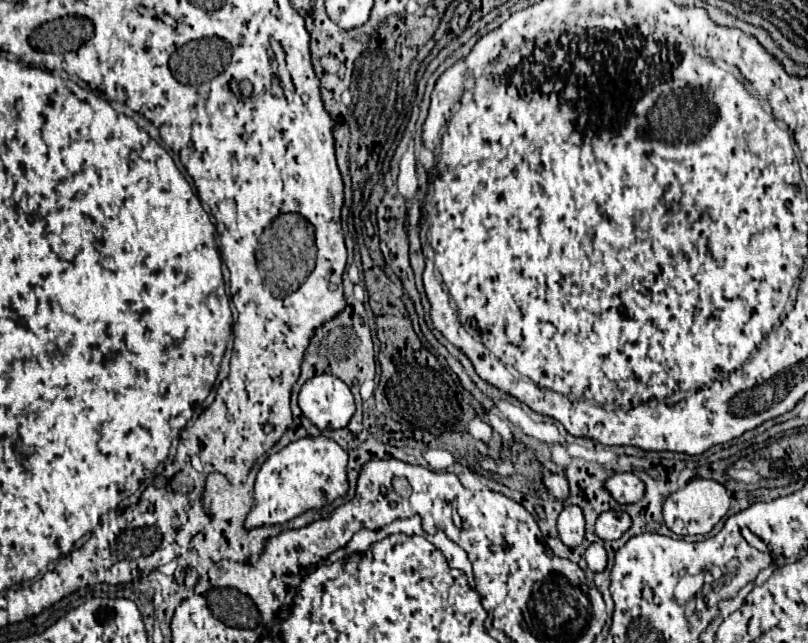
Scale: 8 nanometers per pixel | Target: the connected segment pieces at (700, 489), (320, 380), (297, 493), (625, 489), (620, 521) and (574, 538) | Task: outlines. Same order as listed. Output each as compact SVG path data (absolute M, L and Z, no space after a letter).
M692 478L682 490L670 494L662 508L666 526L678 536L708 534L726 516L728 510L730 510L730 496L726 488L714 480L704 480L704 478Z
M314 376L308 380L300 390L298 406L320 430L346 428L356 412L350 388L336 376Z
M318 436L302 438L266 458L256 478L256 506L246 518L246 530L290 522L308 510L324 508L348 494L348 454L336 442Z
M630 472L614 474L606 480L606 489L619 504L634 504L644 494L644 484Z
M606 510L598 516L596 520L598 528L594 528L594 532L598 534L598 538L602 540L618 540L632 524L630 516L626 512L616 512L616 510Z
M564 506L558 516L558 534L562 542L570 548L580 546L584 542L584 516L576 506Z

